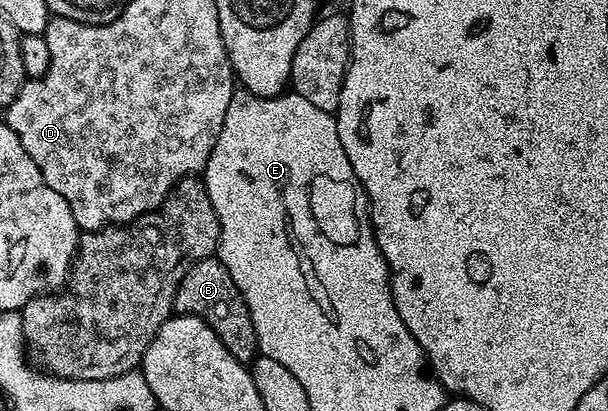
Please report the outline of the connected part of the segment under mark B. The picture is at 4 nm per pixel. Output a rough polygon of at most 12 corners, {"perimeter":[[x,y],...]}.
{"perimeter":[[218,258],[199,260],[175,311],[197,316],[241,362],[258,349],[250,310]]}

